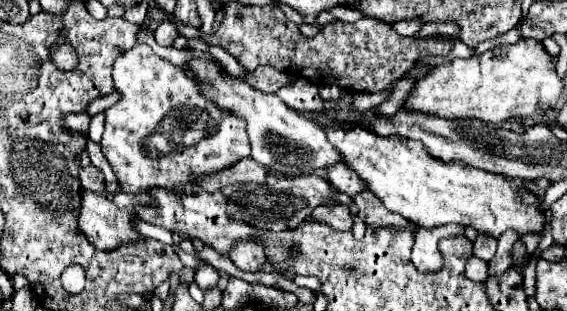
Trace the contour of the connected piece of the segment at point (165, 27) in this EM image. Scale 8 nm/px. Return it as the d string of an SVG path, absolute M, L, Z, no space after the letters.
M162 21L156 27L154 35L156 35L156 43L158 45L164 45L164 47L170 47L174 43L174 39L178 37L178 33L176 33L176 29L174 29L174 25L170 21Z

